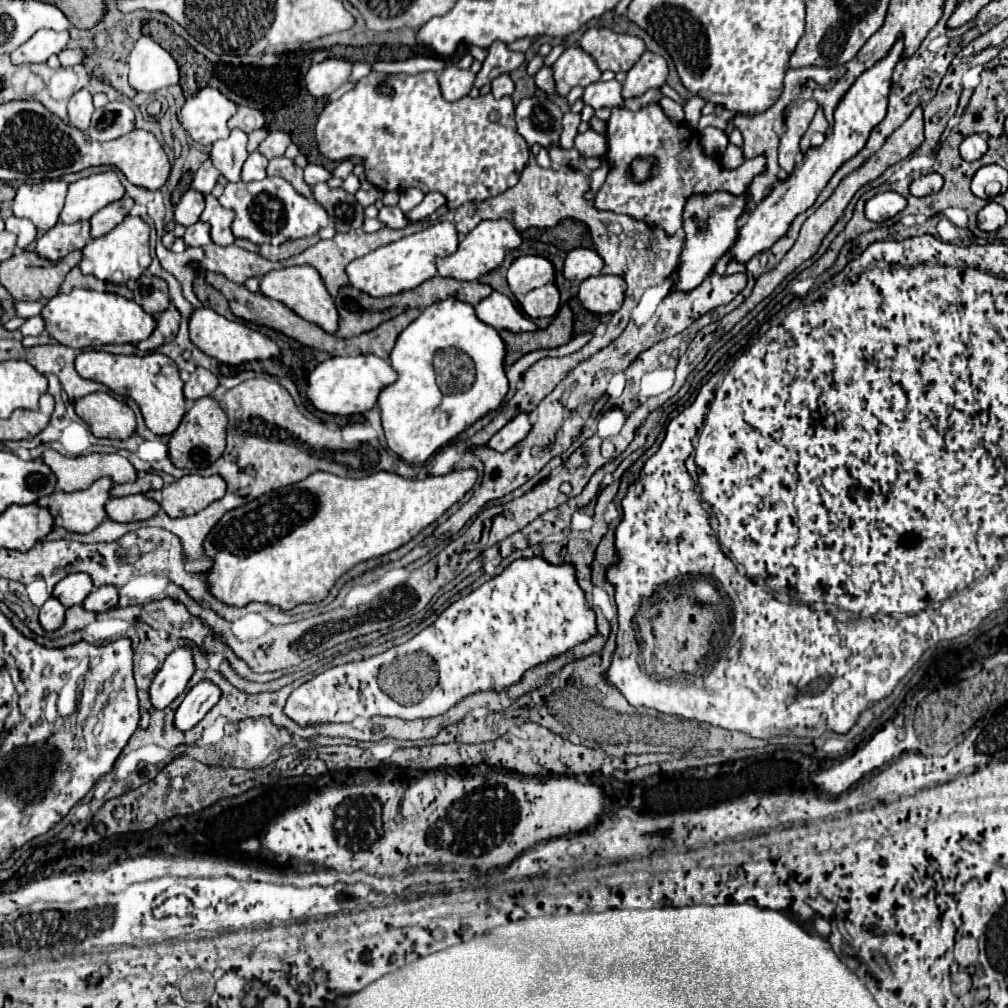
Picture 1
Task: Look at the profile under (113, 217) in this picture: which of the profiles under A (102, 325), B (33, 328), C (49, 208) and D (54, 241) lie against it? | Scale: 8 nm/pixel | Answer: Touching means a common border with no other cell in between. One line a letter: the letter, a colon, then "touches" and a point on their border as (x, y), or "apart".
A: apart
B: apart
C: apart
D: touches (89, 229)

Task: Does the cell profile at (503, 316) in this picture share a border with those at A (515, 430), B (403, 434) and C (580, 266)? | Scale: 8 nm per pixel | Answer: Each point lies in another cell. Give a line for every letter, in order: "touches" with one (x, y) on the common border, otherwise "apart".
A: apart
B: touches (482, 320)
C: apart

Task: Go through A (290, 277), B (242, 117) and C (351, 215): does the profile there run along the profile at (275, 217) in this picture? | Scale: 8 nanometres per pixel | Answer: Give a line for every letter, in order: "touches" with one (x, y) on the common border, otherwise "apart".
A: apart
B: apart
C: touches (324, 209)

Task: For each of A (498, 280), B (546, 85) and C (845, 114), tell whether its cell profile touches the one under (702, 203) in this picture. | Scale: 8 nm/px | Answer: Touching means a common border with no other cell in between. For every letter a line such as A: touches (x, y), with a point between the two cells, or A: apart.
A: apart
B: apart
C: touches (738, 231)

